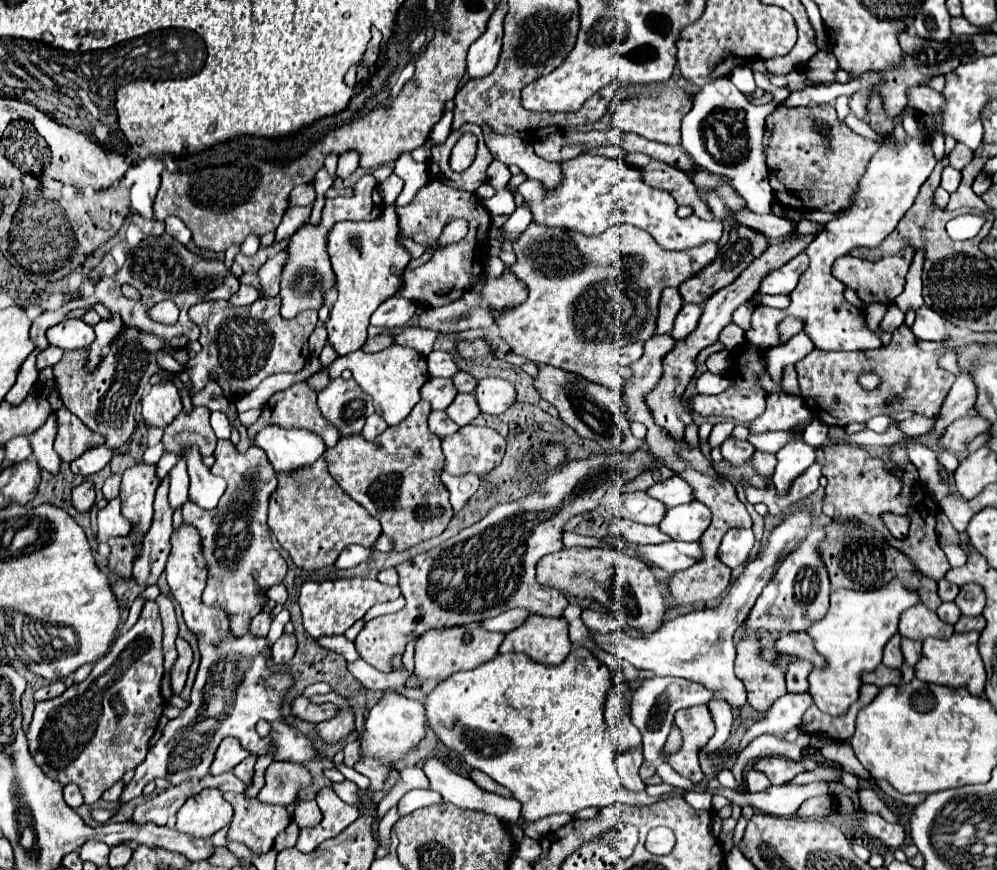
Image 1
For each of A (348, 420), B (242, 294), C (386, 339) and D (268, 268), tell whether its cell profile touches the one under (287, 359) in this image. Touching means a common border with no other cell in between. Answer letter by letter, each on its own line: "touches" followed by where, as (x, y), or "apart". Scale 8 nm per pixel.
A: apart
B: touches (243, 305)
C: apart
D: touches (268, 297)

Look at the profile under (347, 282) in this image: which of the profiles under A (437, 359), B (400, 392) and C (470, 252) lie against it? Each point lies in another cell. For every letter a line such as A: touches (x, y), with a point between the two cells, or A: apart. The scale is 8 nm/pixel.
A: apart
B: touches (349, 353)
C: touches (397, 221)

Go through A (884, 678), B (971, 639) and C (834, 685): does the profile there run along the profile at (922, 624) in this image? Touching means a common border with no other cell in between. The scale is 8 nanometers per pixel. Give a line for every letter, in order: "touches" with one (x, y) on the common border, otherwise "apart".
A: apart
B: touches (937, 637)
C: touches (902, 613)

